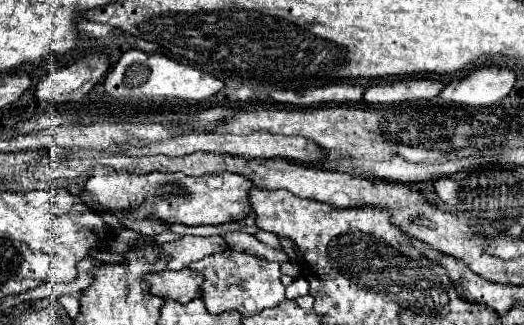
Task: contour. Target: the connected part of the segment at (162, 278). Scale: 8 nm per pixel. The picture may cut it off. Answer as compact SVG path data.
M183 268L183 270L163 270L145 274L145 282L151 288L151 294L161 298L171 298L177 302L189 302L199 296L199 286L203 282L201 274Z

